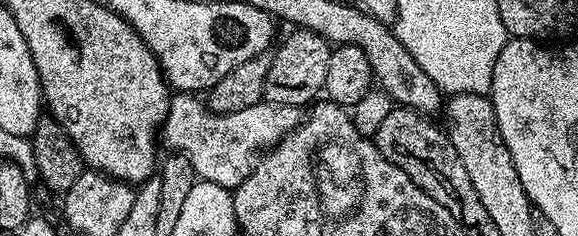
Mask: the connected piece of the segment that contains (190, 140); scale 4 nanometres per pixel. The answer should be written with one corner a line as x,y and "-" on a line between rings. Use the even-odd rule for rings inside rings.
181,91
170,100
159,130
160,140
164,148
166,145
166,150
183,154
191,167
195,167
200,180
210,181
230,191
239,188
243,179
247,179
262,151
282,141
303,120
300,105
272,105
269,102
272,100
265,99
260,105
243,107
243,111
210,113
208,104
197,97
200,96

